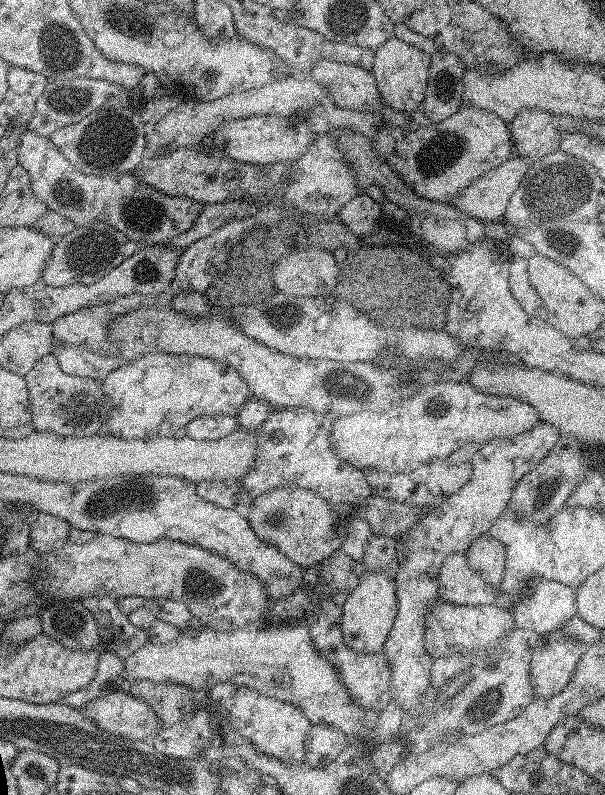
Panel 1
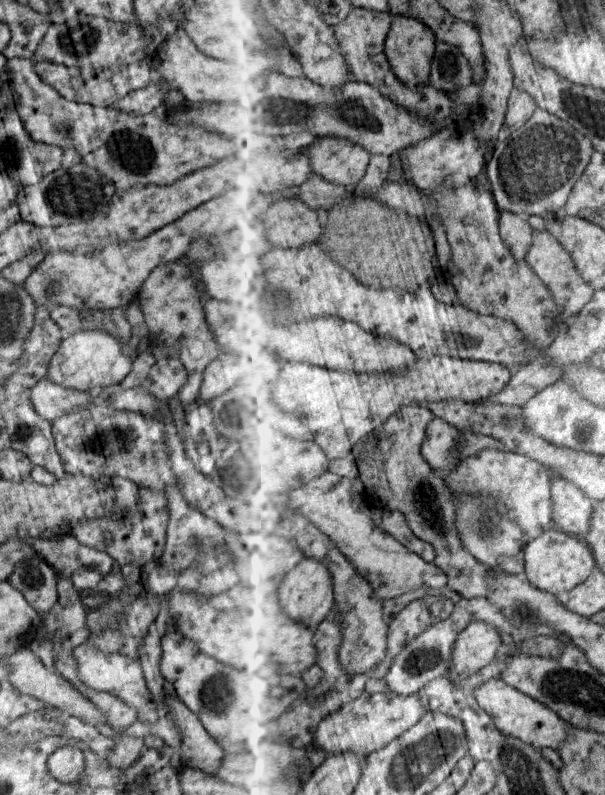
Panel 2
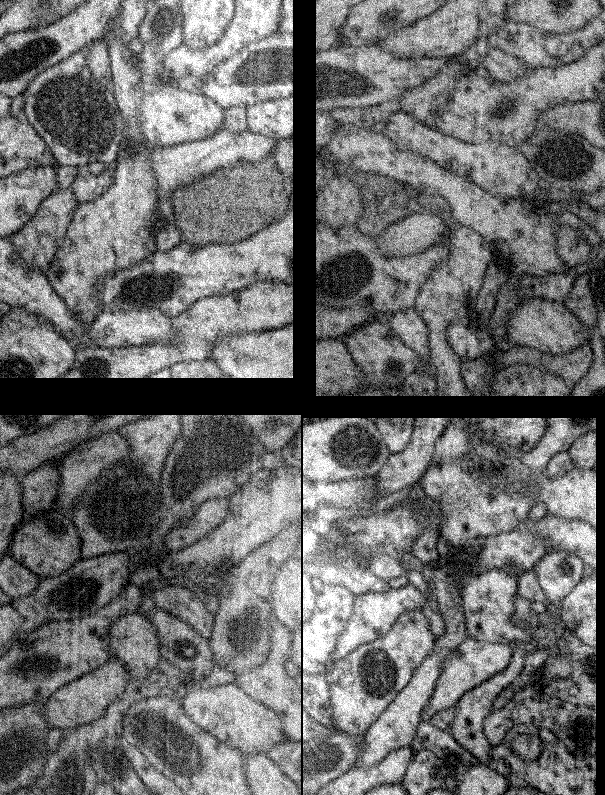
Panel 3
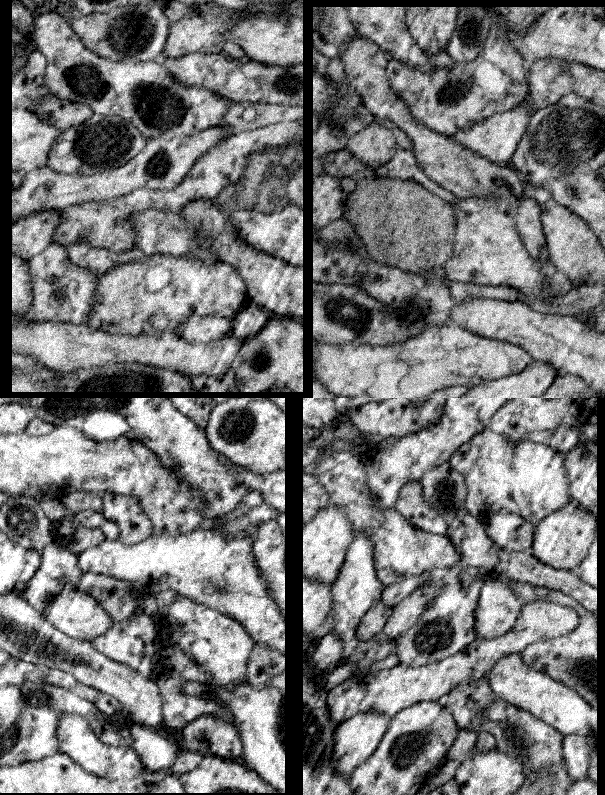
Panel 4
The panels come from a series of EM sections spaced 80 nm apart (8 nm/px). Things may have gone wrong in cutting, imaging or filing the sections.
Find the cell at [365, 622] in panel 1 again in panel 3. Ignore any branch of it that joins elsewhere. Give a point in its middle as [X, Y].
[296, 594]

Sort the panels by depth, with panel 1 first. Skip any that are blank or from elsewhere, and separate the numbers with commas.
1, 4, 2, 3

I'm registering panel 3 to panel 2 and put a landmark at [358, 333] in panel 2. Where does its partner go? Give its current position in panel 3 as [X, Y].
[246, 287]

